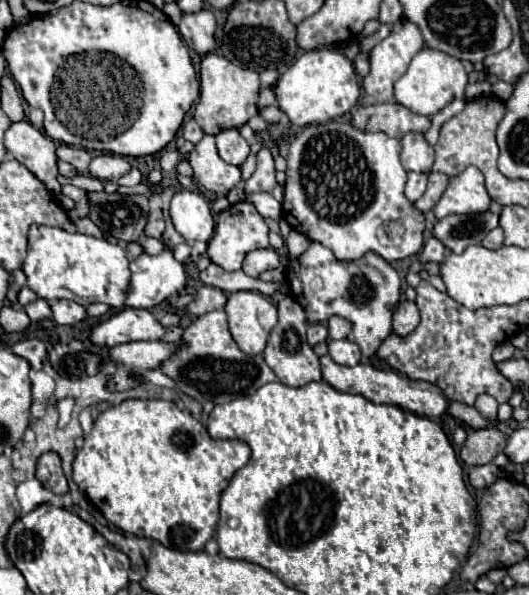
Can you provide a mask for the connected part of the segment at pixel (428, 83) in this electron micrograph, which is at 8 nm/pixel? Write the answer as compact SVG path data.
M423 47L411 61L405 75L395 83L395 101L403 107L411 109L419 115L435 115L441 111L447 103L453 99L461 99L467 85L467 73L459 59L453 59L451 55L445 55L443 51Z

